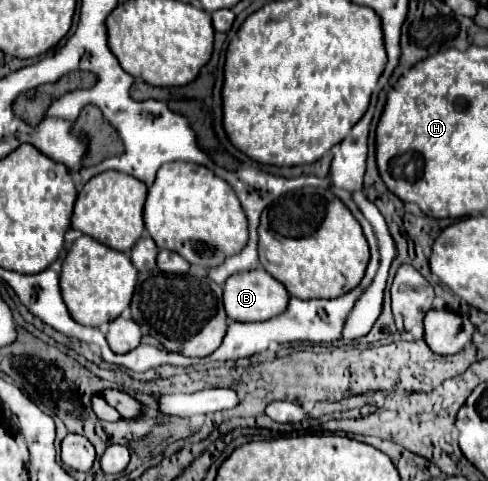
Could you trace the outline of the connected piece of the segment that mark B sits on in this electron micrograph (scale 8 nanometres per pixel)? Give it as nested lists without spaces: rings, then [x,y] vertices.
[[[256,267],[252,271],[242,271],[238,275],[232,275],[232,279],[226,279],[222,295],[226,315],[232,321],[268,321],[286,309],[288,299],[290,295],[284,289],[284,285],[276,281],[272,275],[268,275],[262,267]]]

